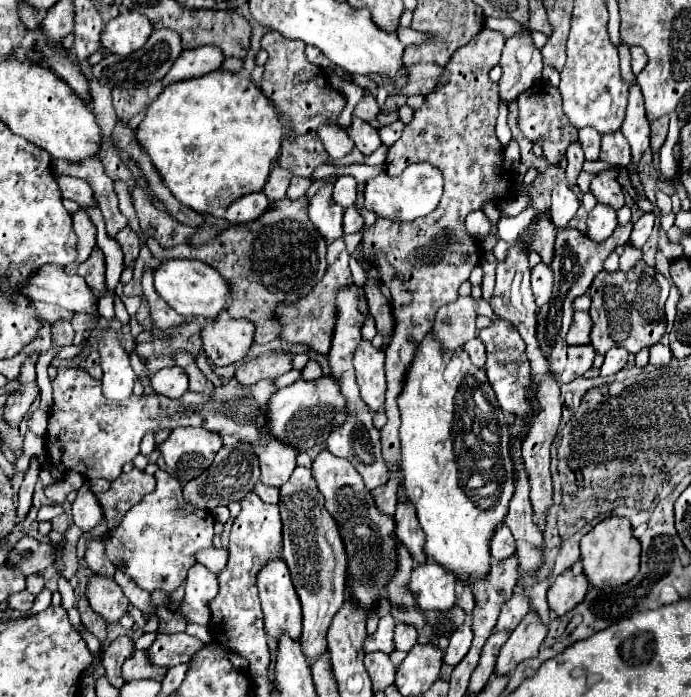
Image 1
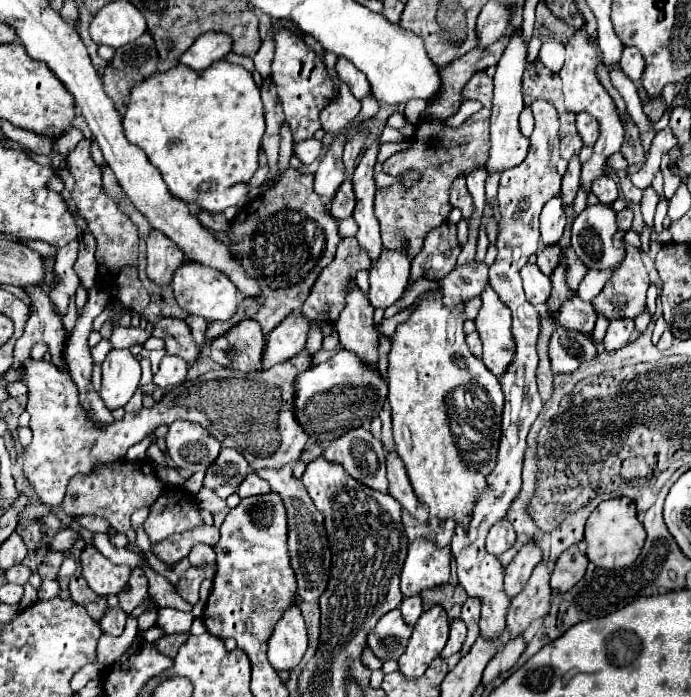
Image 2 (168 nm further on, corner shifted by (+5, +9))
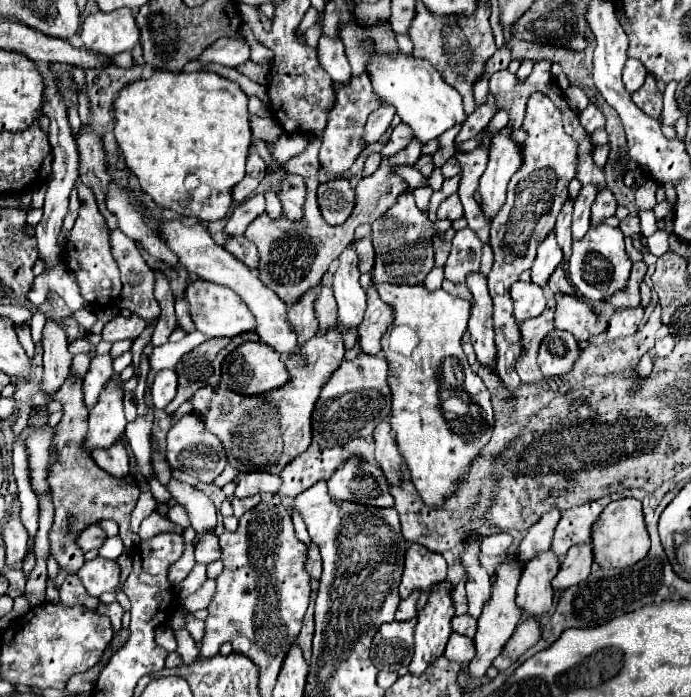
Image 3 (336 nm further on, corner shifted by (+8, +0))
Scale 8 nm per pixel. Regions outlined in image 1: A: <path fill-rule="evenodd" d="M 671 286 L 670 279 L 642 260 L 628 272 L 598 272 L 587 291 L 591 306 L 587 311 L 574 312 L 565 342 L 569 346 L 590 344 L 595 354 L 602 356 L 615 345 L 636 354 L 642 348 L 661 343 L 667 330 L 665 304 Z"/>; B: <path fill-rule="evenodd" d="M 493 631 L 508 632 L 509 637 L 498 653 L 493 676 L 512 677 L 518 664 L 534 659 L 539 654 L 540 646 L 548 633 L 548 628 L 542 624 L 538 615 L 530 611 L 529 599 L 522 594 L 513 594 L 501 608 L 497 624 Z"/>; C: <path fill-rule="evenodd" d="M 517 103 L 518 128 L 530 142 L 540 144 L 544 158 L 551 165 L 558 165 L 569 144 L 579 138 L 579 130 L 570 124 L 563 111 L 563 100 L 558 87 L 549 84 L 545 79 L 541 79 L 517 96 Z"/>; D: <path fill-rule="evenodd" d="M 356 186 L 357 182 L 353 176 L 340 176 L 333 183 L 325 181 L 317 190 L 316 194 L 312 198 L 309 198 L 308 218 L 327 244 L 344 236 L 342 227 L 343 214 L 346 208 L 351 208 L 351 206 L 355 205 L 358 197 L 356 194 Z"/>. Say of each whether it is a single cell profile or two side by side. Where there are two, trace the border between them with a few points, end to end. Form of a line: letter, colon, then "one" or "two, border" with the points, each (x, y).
A: two, border (587, 311), (592, 322), (588, 336), (590, 343)
B: two, border (529, 611), (519, 622), (510, 633)
C: one
D: two, border (333, 183), (331, 198), (344, 209)

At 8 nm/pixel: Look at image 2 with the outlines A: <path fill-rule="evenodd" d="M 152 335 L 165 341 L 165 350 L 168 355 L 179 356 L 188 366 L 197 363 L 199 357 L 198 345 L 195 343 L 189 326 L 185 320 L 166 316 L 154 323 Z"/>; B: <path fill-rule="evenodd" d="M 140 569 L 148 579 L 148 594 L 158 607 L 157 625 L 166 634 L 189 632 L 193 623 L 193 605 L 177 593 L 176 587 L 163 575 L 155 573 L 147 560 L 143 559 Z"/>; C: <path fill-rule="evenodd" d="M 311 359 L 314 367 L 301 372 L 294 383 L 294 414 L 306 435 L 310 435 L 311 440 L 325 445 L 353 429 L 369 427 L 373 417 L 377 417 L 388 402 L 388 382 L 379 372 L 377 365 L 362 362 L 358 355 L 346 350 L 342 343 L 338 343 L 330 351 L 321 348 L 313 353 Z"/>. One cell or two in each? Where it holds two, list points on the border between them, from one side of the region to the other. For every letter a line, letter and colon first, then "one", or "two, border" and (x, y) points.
A: one
B: two, border (159, 608), (172, 607), (181, 611), (191, 612)
C: two, border (345, 349), (338, 351), (327, 360), (319, 362), (314, 366)

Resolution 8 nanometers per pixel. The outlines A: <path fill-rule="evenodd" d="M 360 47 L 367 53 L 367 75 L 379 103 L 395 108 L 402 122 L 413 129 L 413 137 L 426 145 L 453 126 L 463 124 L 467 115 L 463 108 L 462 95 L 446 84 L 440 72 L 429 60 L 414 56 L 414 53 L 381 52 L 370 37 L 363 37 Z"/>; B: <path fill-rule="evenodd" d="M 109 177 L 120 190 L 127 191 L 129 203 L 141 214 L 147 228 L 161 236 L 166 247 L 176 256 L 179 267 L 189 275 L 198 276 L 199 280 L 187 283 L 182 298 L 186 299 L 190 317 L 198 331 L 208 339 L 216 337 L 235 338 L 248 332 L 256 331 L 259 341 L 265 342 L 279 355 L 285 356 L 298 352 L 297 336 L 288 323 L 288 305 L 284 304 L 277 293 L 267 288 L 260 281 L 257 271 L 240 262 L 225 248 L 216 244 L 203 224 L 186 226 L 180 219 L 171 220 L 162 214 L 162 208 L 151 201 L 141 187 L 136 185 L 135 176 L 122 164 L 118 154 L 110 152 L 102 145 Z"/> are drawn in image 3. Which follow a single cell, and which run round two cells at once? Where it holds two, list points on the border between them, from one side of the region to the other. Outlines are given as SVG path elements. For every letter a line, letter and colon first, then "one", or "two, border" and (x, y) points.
A: one
B: two, border (199, 279), (206, 279), (229, 287), (248, 308), (254, 320), (255, 330)

